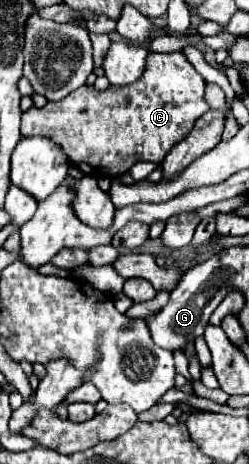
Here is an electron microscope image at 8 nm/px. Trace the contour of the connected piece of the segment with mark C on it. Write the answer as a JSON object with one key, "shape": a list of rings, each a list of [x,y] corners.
{"shape":[[[181,51],[149,53],[145,73],[135,85],[123,89],[109,87],[107,91],[97,91],[95,87],[83,85],[59,103],[47,103],[41,109],[31,107],[29,111],[23,113],[21,135],[51,137],[57,145],[63,147],[69,161],[77,165],[85,175],[119,177],[127,173],[137,161],[151,161],[159,165],[163,157],[169,153],[169,149],[191,133],[197,117],[209,111],[209,105],[203,99],[203,89],[205,89],[205,79],[187,61],[185,53]]]}

